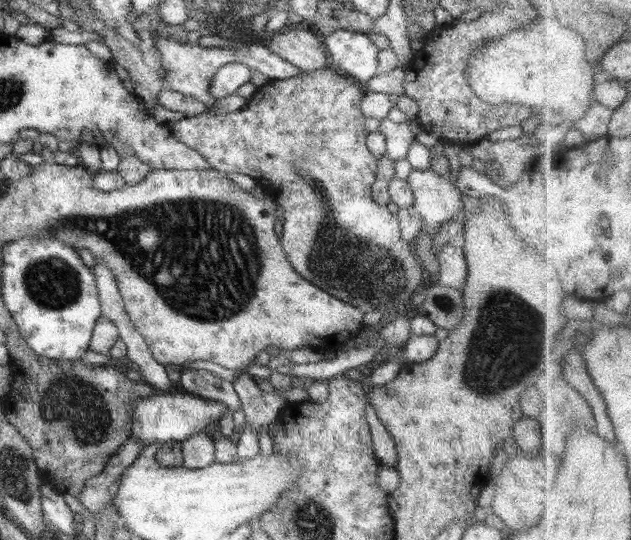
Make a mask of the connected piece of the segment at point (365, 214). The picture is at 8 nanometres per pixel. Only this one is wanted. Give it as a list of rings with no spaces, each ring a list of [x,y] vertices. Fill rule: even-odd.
[[[325,67],[309,73],[299,74],[289,79],[267,81],[266,84],[259,86],[255,90],[251,99],[248,99],[245,106],[239,111],[227,112],[227,115],[216,115],[206,110],[199,115],[185,117],[173,122],[169,128],[171,133],[181,143],[198,151],[214,170],[224,173],[241,173],[252,177],[257,182],[257,186],[261,186],[268,197],[273,198],[283,207],[283,232],[280,239],[282,249],[291,267],[301,277],[305,277],[307,281],[317,285],[317,287],[330,293],[333,297],[349,303],[353,307],[357,307],[357,309],[363,311],[364,315],[377,311],[381,312],[385,317],[393,317],[398,314],[408,314],[412,296],[422,289],[423,267],[416,256],[413,244],[401,239],[399,218],[389,212],[387,206],[375,203],[375,200],[372,198],[371,186],[376,178],[378,159],[375,159],[375,156],[366,146],[366,137],[369,132],[365,128],[366,117],[360,108],[363,96],[362,88],[358,83],[343,73],[337,73],[329,67]]]

